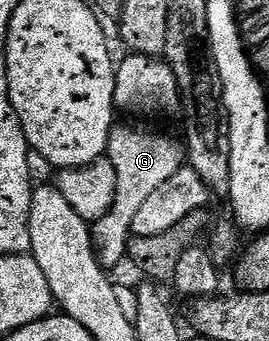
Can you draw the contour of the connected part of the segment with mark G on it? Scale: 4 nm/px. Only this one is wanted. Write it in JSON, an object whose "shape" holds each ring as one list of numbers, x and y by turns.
{"shape":[[118,124,110,131,105,157,109,158,112,168,116,168,116,196,110,211,100,221,93,223,92,233,98,263,104,268,111,268,110,266,118,266,122,261,127,261,132,220,136,220,136,212,140,212,144,200,148,200,156,188,161,188,165,182,172,180,172,176,176,176,176,172,184,168,184,146,179,139,177,142,154,130]]}

